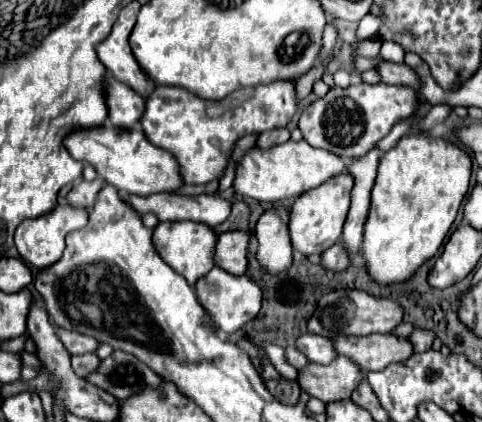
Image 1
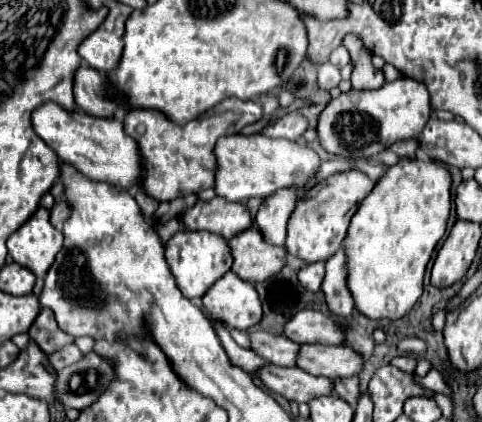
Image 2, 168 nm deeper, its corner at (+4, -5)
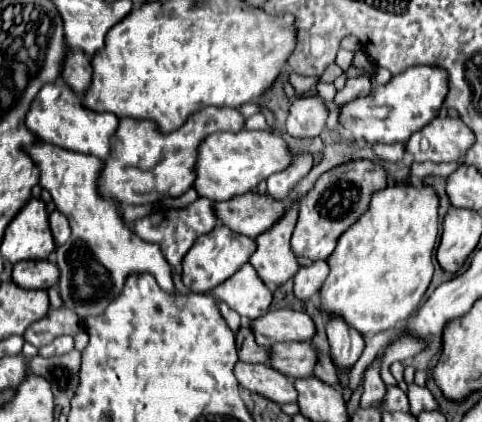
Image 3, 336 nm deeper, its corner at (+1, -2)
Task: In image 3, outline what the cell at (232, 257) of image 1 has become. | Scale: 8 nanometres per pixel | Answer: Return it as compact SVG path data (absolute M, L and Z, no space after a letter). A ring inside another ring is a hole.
M298 202L290 206L290 210L264 234L256 238L256 252L250 258L250 264L256 268L258 276L268 286L282 286L290 280L300 264L290 248L290 236L298 216Z

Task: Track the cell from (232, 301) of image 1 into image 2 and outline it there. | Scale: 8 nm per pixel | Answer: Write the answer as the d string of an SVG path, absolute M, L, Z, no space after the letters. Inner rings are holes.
M233 271L219 277L201 299L205 313L213 321L225 323L229 329L245 331L261 321L261 301L253 287L239 279Z

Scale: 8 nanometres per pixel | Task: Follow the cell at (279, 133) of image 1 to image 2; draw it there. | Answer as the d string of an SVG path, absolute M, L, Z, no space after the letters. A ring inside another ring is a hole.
M289 113L283 119L279 119L275 125L267 127L267 137L283 137L289 141L299 141L299 137L303 135L303 131L307 129L307 119L297 115L297 113Z

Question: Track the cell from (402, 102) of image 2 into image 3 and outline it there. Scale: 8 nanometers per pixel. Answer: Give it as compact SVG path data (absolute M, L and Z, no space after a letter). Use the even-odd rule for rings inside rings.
M414 66L394 76L386 86L378 86L370 96L352 100L342 106L340 124L358 140L366 140L370 144L382 142L406 142L410 134L422 130L430 124L448 94L448 74L444 68L436 66Z

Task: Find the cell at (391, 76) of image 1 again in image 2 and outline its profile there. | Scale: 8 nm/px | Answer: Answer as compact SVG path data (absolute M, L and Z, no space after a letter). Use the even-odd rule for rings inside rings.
M347 35L343 39L343 45L349 49L353 61L353 89L379 89L385 83L385 75L383 69L373 67L371 53L367 53L363 41L359 41L359 37L355 35Z

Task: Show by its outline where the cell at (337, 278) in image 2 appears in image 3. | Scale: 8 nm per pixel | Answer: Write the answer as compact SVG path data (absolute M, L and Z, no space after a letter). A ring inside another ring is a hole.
M330 318L326 324L326 332L330 342L330 358L336 370L350 370L364 350L362 334L354 332L354 328L350 328L342 318L340 322L338 318Z

